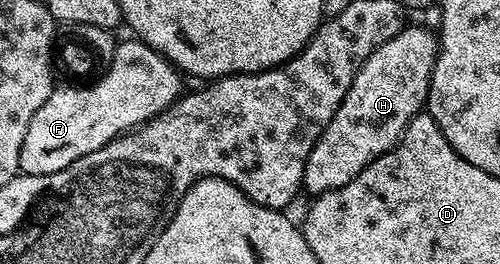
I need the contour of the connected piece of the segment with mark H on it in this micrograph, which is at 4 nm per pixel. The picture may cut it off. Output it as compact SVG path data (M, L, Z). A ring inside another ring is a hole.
M408 24L364 61L338 112L334 112L310 152L303 184L309 195L324 194L350 184L362 168L400 141L413 116L425 109L437 53L437 35Z

